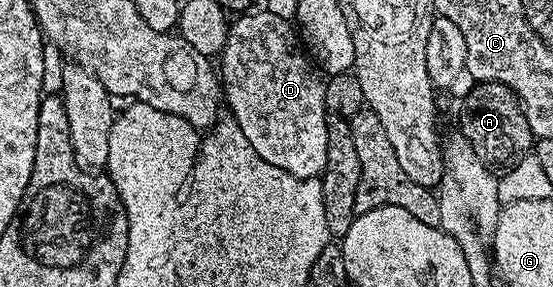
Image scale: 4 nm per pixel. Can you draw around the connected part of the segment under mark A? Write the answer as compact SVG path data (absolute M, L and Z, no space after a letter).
M498 80L477 82L460 104L460 135L464 136L465 141L473 147L475 154L484 162L486 168L508 170L514 168L524 156L530 155L535 137L525 112L521 109L521 102L516 92L512 92Z

